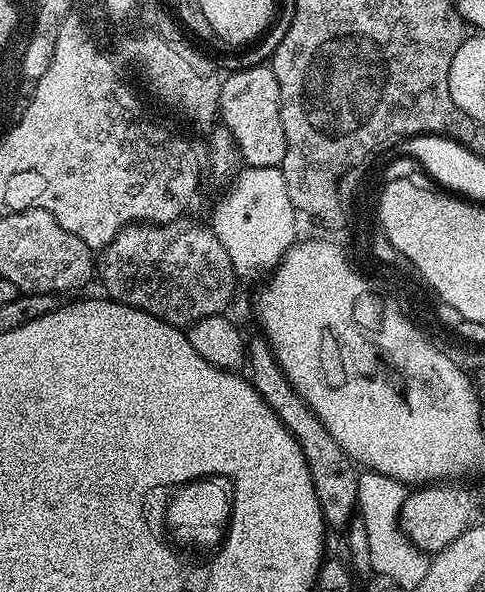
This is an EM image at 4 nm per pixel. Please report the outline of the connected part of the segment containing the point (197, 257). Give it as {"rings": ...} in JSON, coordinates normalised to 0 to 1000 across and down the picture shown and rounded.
{"rings":[[[386,367],[348,373],[342,380],[276,377],[258,382],[229,412],[206,426],[200,458],[216,488],[214,497],[227,507],[303,525],[371,556],[386,556],[427,534],[462,530],[489,478],[482,448],[437,385],[390,373]]]}

